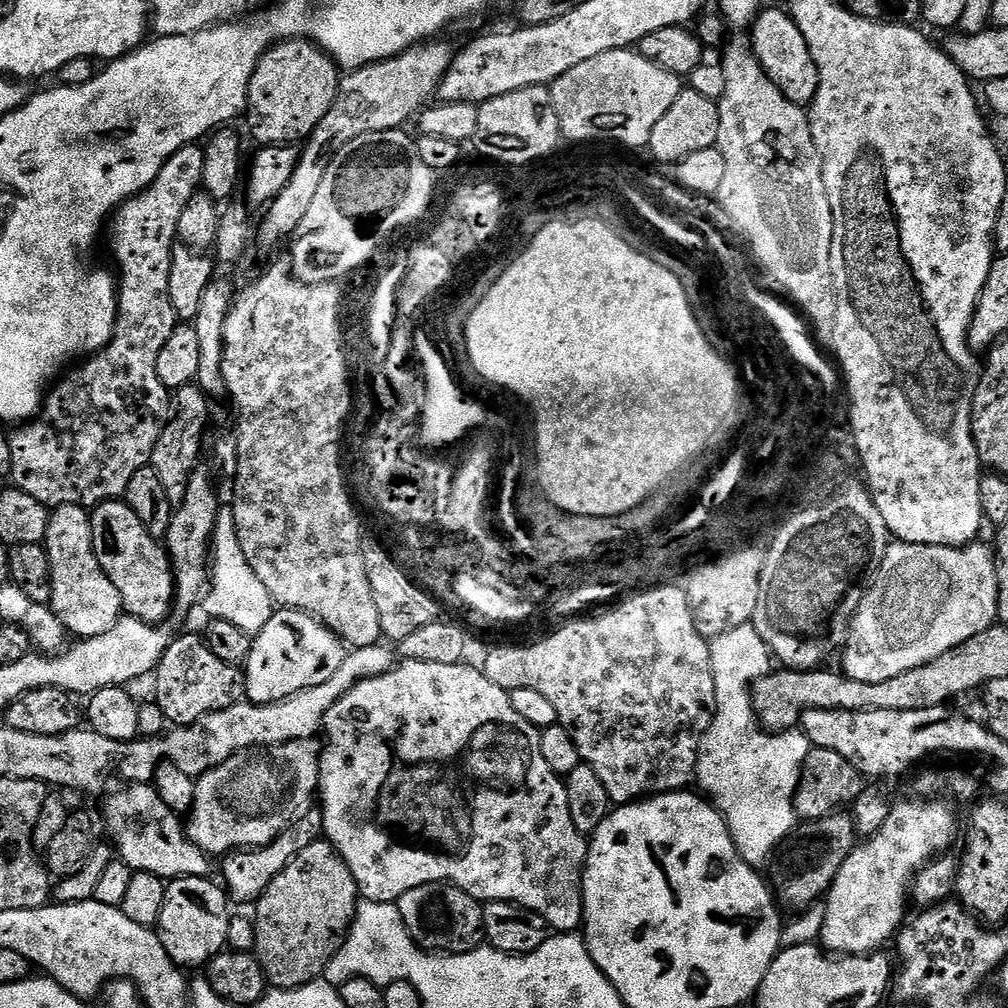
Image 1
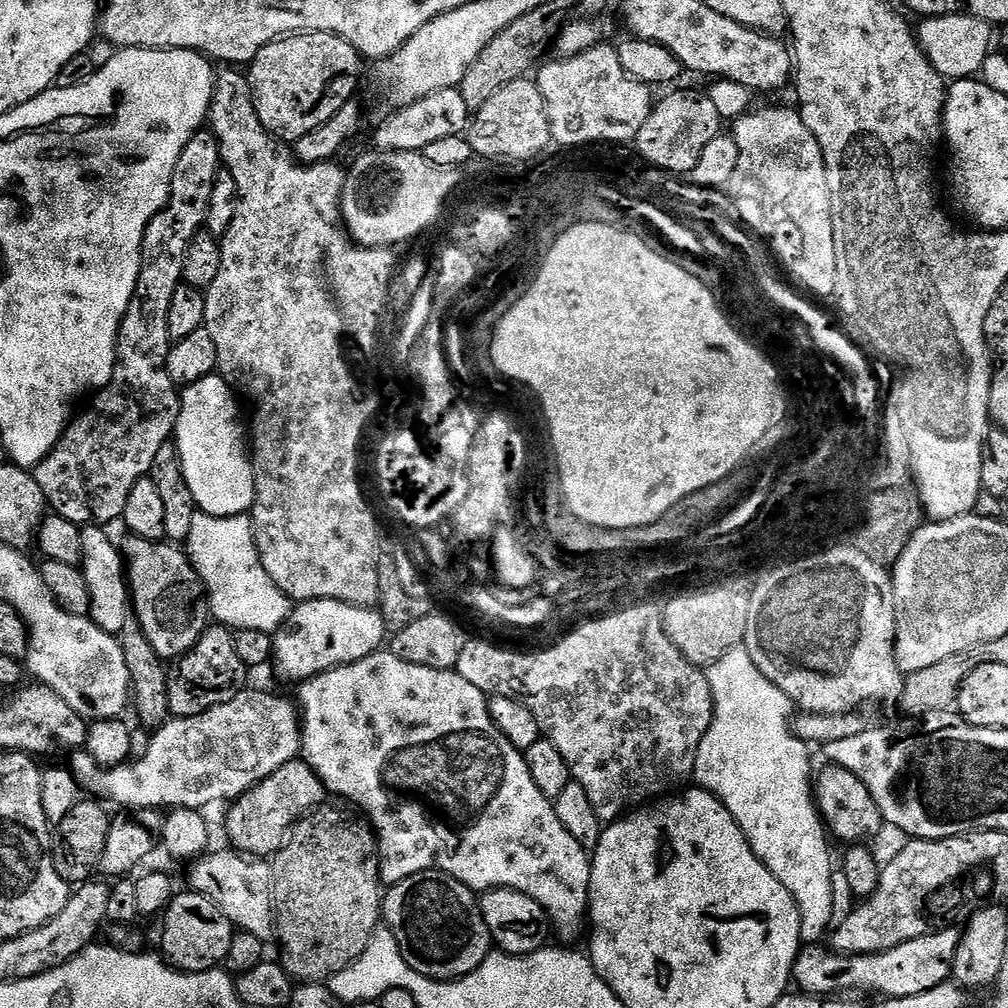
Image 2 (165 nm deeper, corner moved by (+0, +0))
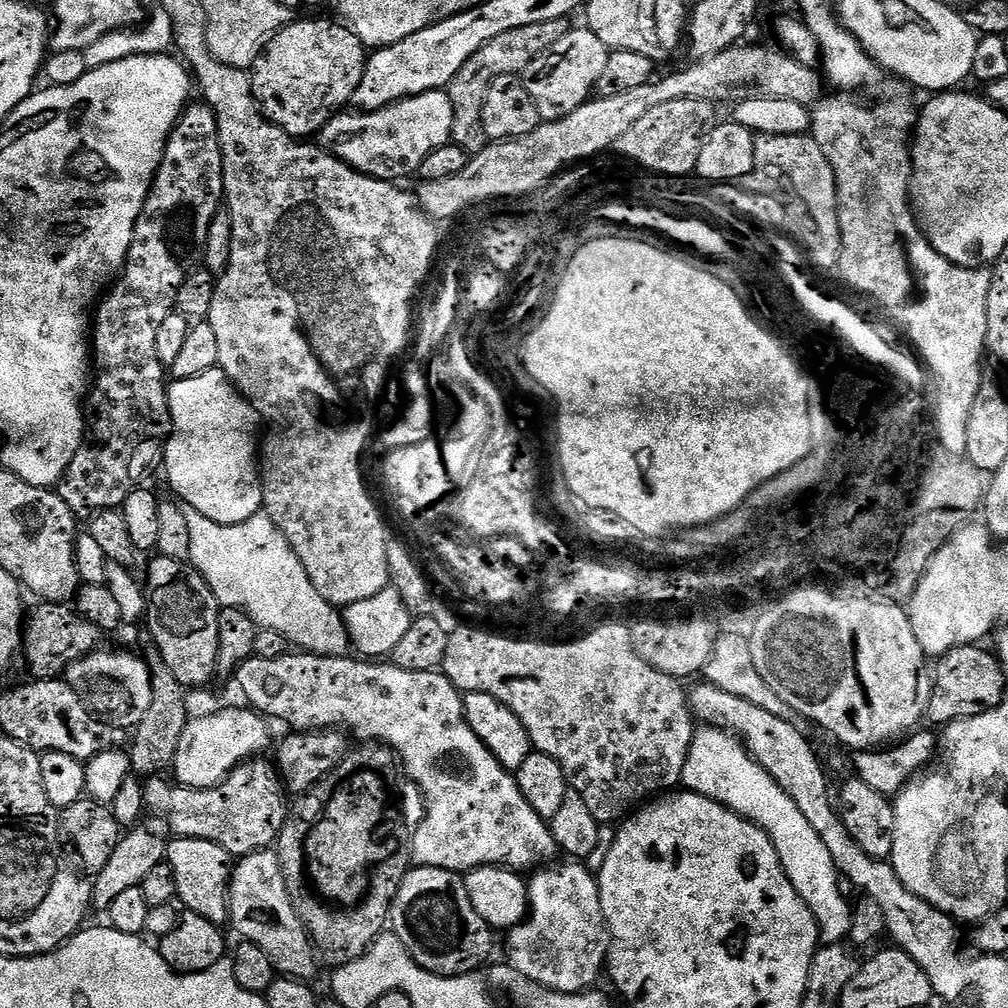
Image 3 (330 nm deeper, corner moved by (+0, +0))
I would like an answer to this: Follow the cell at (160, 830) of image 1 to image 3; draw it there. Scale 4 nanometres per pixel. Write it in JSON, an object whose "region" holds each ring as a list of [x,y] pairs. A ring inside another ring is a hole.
{"region":[[[275,851],[252,852],[248,856],[239,857],[232,870],[232,880],[228,883],[228,914],[231,927],[236,927],[241,932],[247,943],[258,946],[262,954],[270,958],[272,967],[280,976],[290,976],[305,982],[311,981],[316,972],[318,956],[304,923],[300,921],[297,905],[292,905],[293,893],[290,891],[284,875],[284,864],[275,856]]]}

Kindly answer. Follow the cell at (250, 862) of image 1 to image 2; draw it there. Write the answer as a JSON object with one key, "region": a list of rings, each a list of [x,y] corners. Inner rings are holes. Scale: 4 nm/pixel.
{"region":[[[300,758],[286,762],[286,766],[274,770],[249,792],[244,792],[227,805],[228,817],[224,820],[224,828],[232,843],[229,845],[249,858],[275,857],[289,839],[292,829],[307,817],[304,816],[307,812],[314,811],[323,802],[324,796],[325,786],[310,765]]]}

